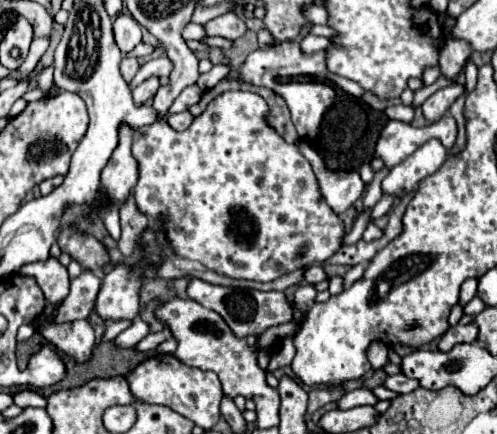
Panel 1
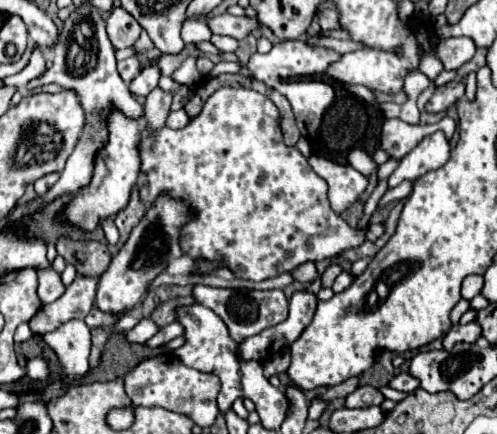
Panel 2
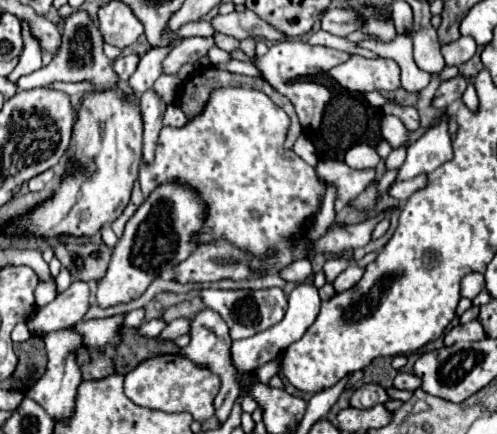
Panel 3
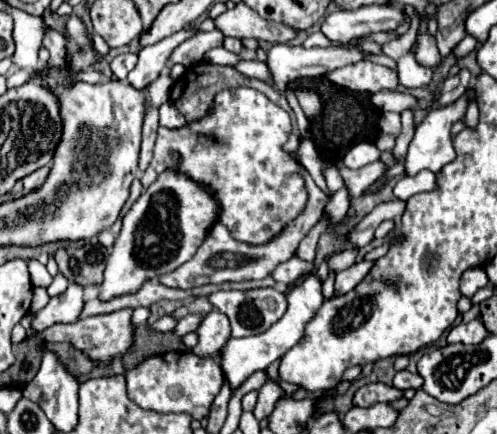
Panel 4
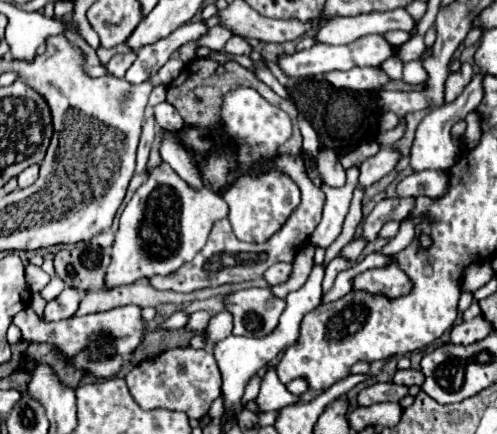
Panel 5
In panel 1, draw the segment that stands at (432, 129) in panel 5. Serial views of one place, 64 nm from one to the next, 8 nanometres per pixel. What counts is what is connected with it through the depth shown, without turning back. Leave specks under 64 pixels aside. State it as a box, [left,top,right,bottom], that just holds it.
[382,140,444,198]

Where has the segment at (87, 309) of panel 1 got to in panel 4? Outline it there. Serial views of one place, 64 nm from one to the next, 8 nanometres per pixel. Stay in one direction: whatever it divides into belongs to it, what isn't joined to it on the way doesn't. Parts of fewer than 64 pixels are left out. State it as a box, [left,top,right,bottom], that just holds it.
[32,284,84,332]

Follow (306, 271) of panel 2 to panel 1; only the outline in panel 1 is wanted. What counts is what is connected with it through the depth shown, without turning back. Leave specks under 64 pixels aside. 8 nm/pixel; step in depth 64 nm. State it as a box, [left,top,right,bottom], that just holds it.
[306,264,328,284]

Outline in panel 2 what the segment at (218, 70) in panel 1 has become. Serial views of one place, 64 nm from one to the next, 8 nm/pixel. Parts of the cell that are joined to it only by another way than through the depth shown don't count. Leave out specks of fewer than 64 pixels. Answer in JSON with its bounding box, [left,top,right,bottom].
[202,62,242,80]

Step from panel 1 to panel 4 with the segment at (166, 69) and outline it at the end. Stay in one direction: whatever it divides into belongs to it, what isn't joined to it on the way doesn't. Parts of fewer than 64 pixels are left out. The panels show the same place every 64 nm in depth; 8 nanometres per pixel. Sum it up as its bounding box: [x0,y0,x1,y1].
[166,30,224,68]

